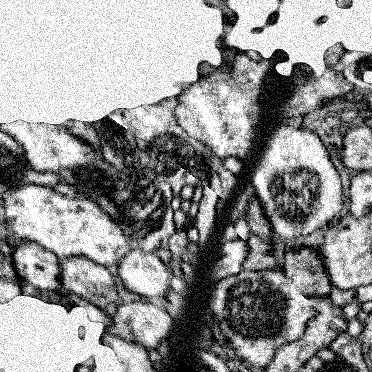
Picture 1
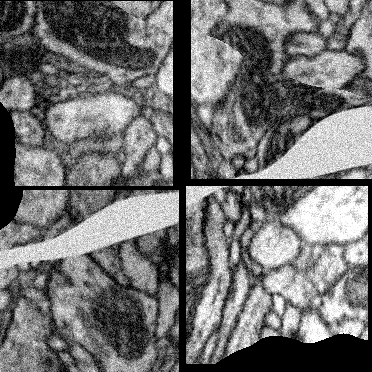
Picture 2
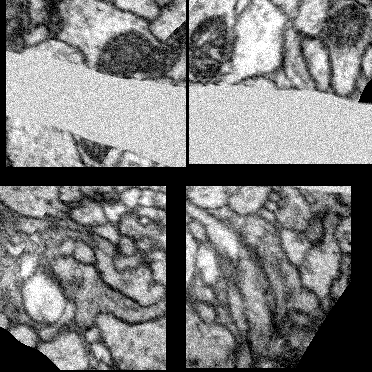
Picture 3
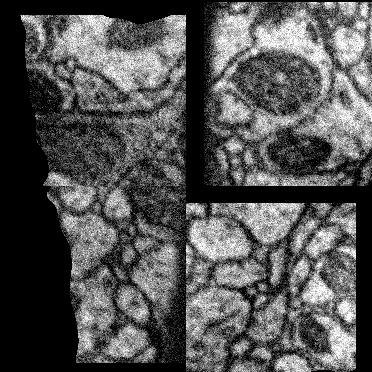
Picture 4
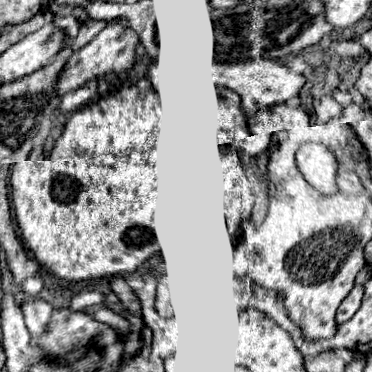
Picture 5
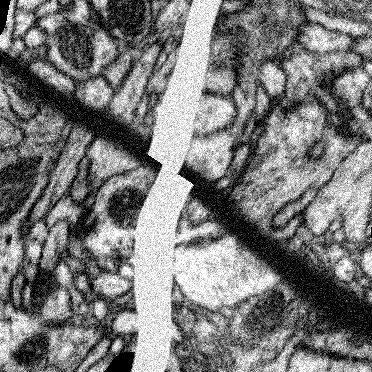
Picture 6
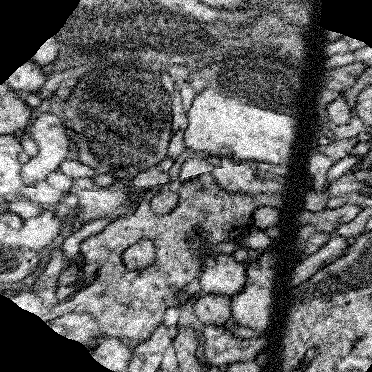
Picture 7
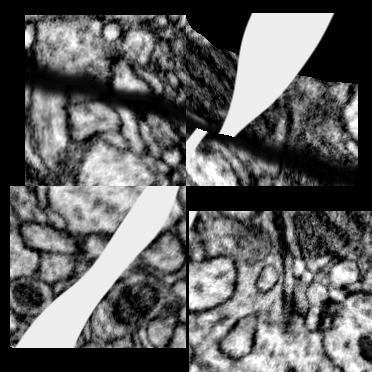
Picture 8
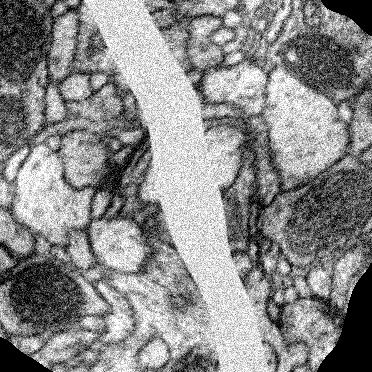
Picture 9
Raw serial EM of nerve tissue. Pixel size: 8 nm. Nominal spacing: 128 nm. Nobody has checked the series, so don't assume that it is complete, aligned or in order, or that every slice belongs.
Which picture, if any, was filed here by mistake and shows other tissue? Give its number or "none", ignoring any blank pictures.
5

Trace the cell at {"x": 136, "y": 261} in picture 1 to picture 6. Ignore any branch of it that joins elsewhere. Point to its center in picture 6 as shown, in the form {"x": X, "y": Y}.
{"x": 209, "y": 157}

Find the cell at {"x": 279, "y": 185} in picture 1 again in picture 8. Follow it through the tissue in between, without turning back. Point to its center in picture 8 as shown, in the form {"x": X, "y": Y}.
{"x": 346, "y": 273}

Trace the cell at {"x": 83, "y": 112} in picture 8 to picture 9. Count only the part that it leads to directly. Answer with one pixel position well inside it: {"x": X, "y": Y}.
{"x": 104, "y": 105}

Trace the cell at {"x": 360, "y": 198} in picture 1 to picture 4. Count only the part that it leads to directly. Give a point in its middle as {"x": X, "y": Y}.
{"x": 77, "y": 195}

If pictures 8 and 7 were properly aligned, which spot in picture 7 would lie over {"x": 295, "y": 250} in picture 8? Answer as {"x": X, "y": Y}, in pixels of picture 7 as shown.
{"x": 129, "y": 167}

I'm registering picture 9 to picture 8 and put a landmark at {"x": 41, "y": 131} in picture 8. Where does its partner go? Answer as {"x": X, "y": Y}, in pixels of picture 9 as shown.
{"x": 39, "y": 92}

